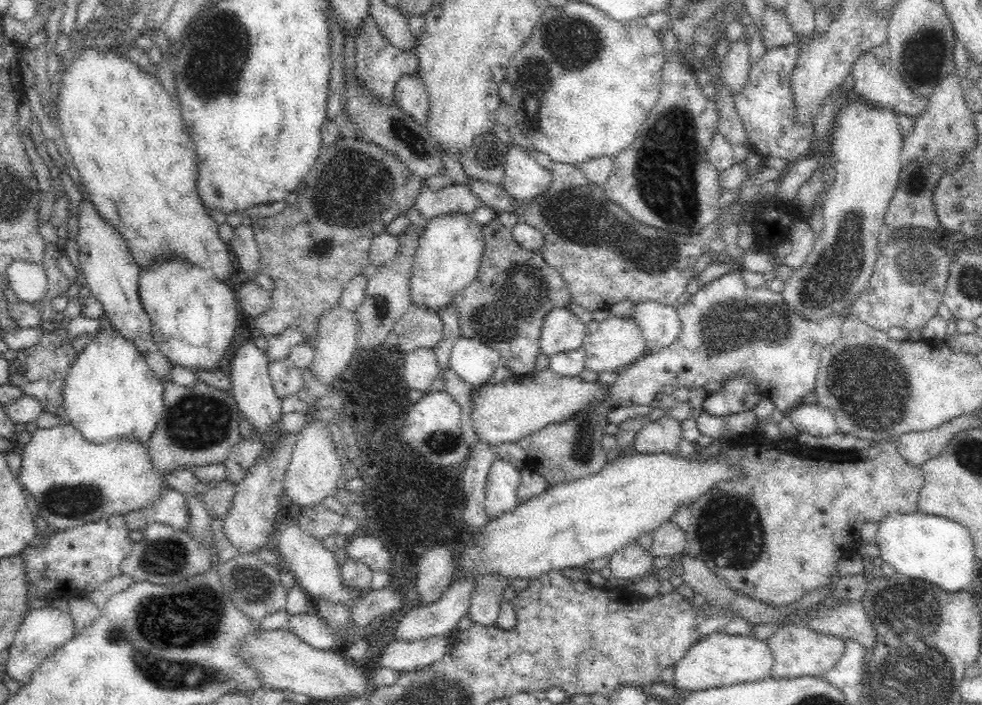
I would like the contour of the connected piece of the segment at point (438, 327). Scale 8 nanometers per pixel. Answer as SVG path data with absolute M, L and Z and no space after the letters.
M414 304L394 326L397 350L407 355L416 350L434 350L443 338L443 322L436 314Z

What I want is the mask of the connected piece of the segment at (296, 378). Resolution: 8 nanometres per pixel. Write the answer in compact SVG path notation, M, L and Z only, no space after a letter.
M290 359L271 362L268 368L274 392L281 402L285 398L298 395L304 388L303 372L294 367Z

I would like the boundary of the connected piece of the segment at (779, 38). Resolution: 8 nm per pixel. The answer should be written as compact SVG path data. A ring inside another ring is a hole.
M767 6L763 13L763 21L758 29L767 48L795 43L795 32L792 30L784 8L778 10Z

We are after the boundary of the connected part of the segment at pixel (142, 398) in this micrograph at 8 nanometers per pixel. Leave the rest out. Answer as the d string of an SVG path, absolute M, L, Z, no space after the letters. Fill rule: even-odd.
M99 330L88 348L77 355L68 371L63 390L66 422L70 423L86 441L102 444L116 439L132 439L148 448L153 432L163 414L163 386L161 379L146 364L141 352L117 332Z

